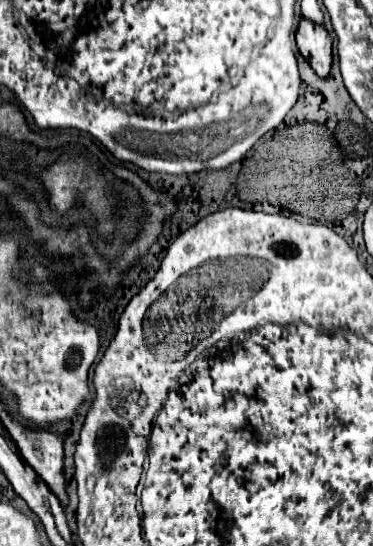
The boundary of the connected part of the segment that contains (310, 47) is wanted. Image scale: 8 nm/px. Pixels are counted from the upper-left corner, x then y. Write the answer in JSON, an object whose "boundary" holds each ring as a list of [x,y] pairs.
{"boundary":[[[301,18],[295,36],[297,36],[299,52],[309,60],[309,64],[315,68],[315,72],[319,76],[327,78],[329,70],[331,70],[333,38],[325,30],[325,26],[317,26],[315,22],[309,22],[307,18]]]}

